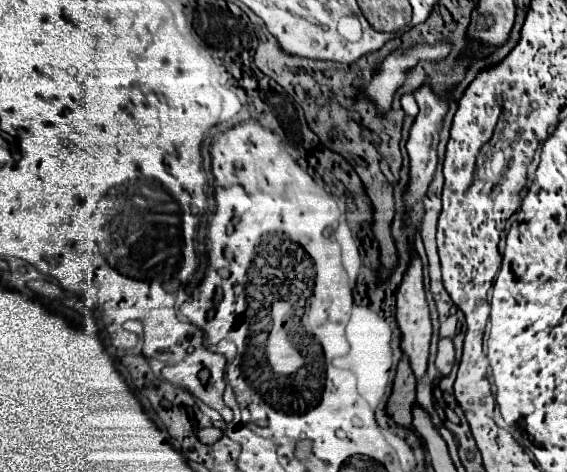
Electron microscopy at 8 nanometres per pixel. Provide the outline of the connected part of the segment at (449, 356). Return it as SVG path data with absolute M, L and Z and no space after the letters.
M440 338L438 342L438 356L436 356L436 368L440 370L440 374L450 374L452 366L456 360L456 352L454 352L454 342L452 338Z

